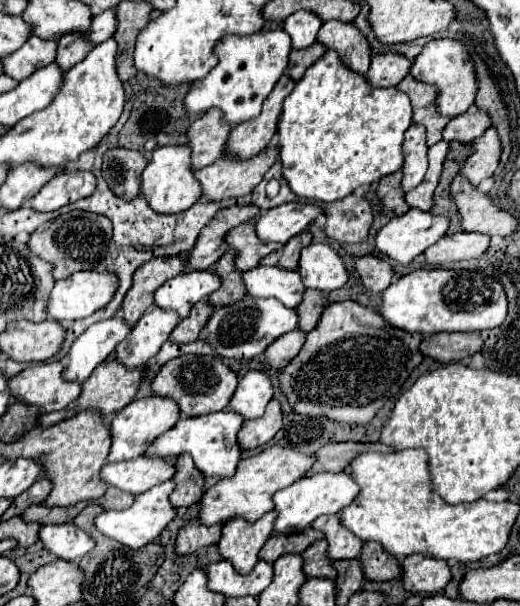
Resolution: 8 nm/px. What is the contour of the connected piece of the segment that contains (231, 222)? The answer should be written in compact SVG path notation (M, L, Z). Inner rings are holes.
M230 206L230 208L222 208L214 220L202 228L198 240L196 240L196 246L194 250L190 252L190 258L188 258L188 264L194 268L194 270L206 270L206 268L212 268L218 258L228 250L226 246L226 234L242 224L242 222L248 222L252 216L260 214L260 208L256 206Z

